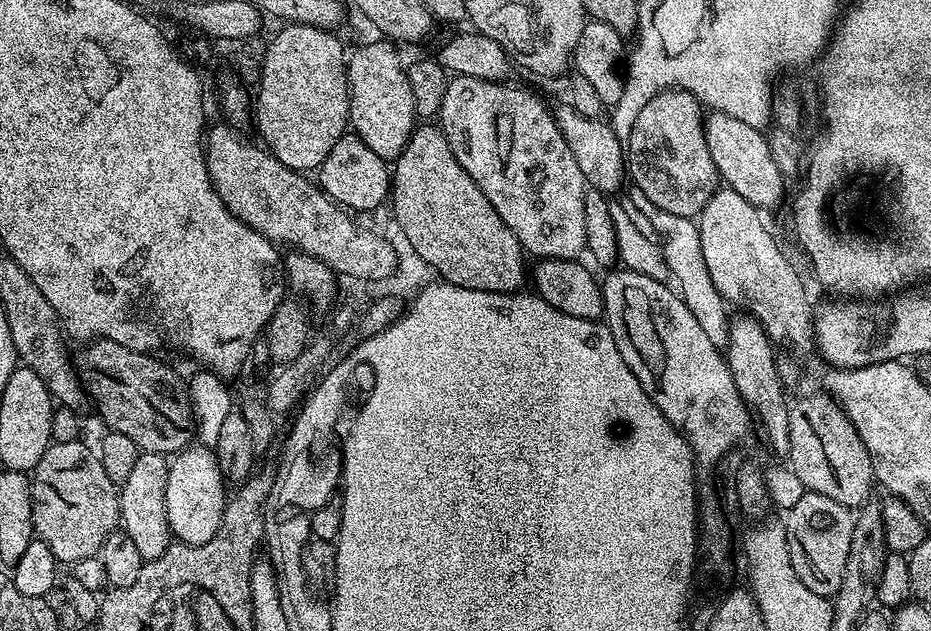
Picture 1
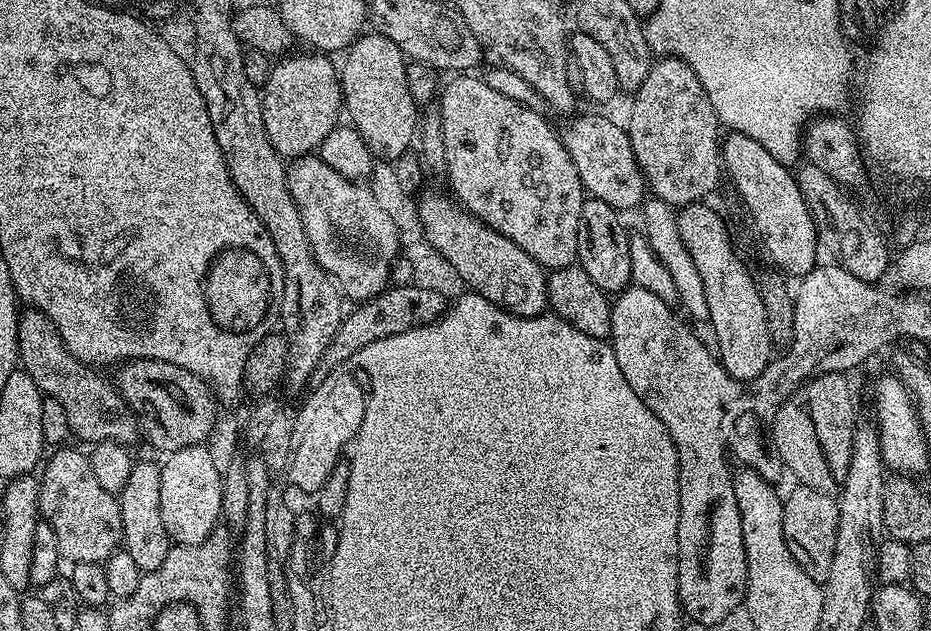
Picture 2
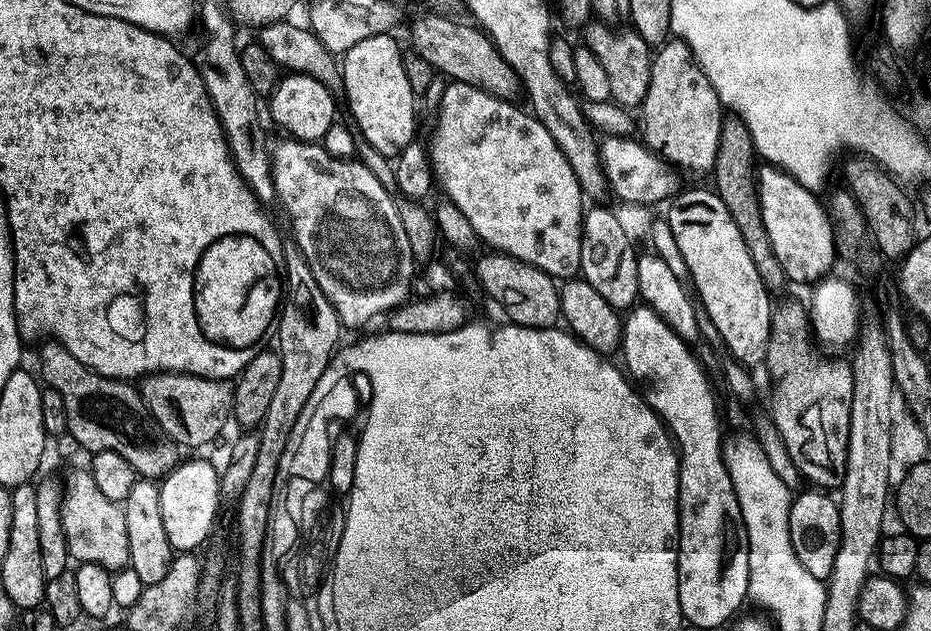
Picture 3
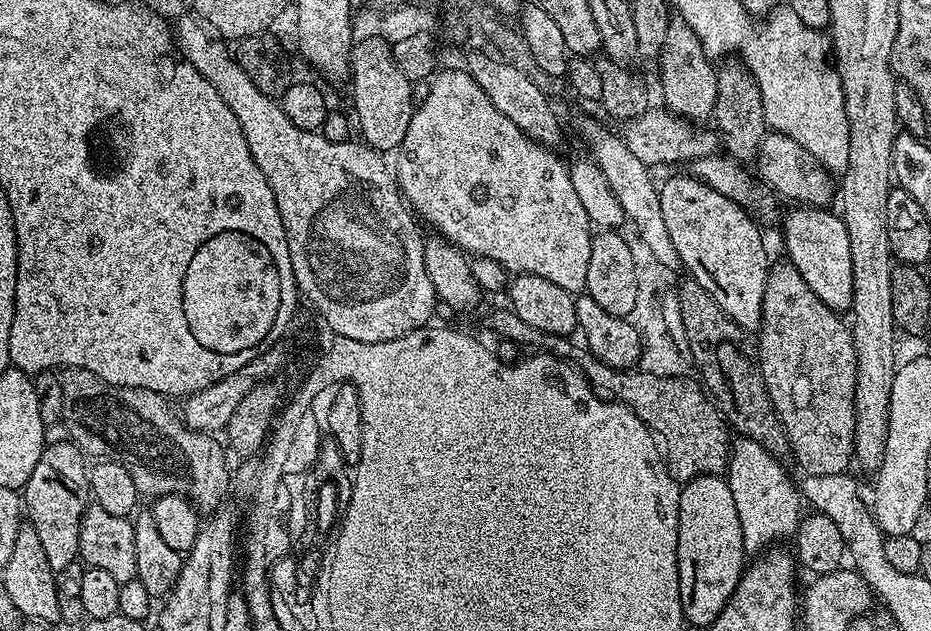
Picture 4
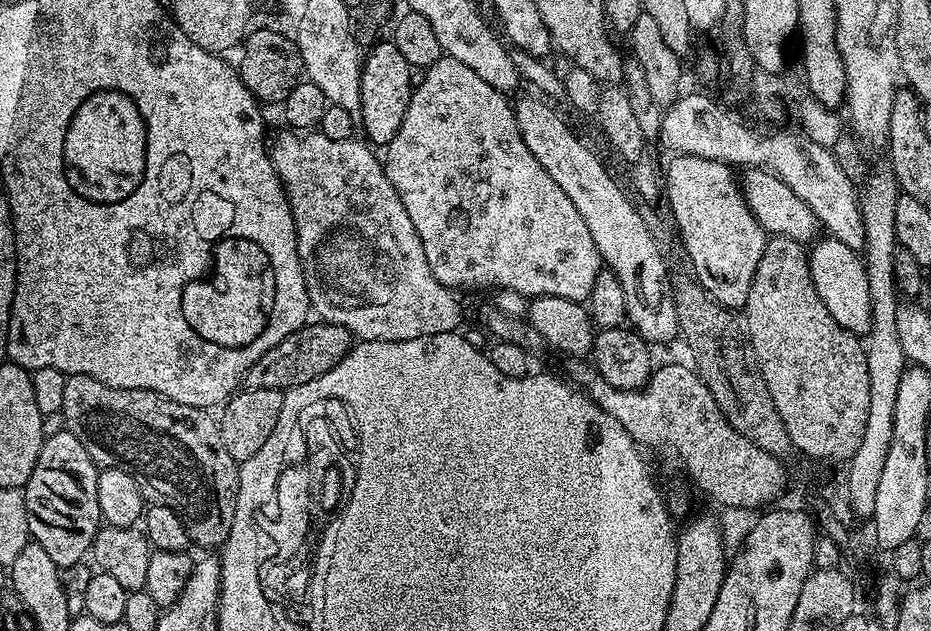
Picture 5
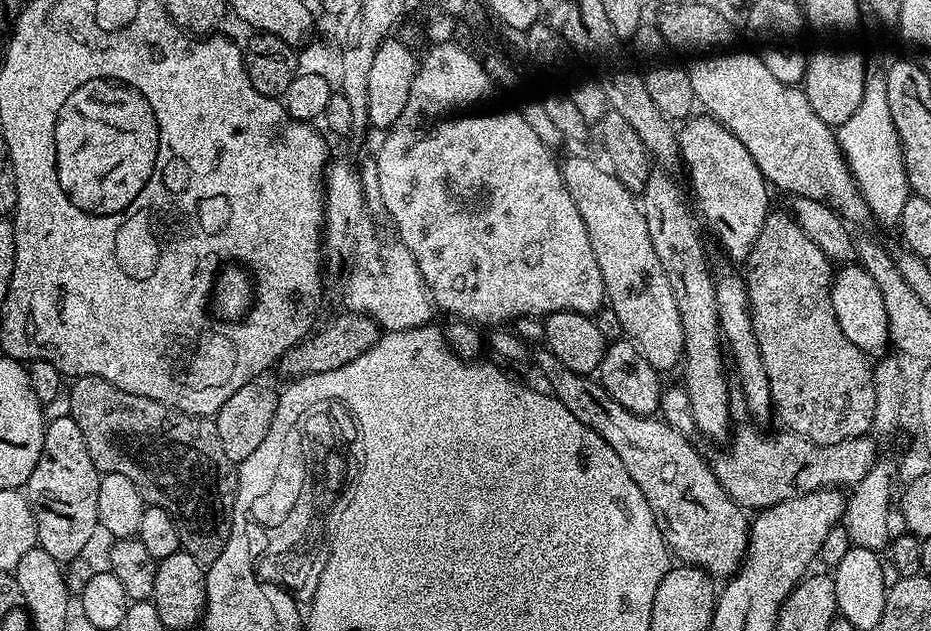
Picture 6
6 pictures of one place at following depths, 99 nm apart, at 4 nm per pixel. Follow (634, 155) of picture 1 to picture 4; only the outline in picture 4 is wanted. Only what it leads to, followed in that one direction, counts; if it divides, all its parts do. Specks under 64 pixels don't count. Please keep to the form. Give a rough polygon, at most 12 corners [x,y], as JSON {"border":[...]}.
{"border":[[668,21],[663,107],[704,122],[713,115],[716,71],[698,34]]}

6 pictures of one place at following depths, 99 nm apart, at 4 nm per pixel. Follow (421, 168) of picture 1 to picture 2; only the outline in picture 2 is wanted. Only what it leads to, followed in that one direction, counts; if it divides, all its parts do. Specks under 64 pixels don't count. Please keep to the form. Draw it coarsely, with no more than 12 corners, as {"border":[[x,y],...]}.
{"border":[[423,194],[424,237],[465,289],[548,308],[545,269],[463,205]]}

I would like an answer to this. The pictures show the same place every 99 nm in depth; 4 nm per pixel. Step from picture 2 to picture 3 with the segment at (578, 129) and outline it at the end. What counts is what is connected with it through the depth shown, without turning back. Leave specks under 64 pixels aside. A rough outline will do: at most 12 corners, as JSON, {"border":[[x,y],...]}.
{"border":[[604,136],[607,187],[628,204],[660,204],[681,173],[637,139]]}

